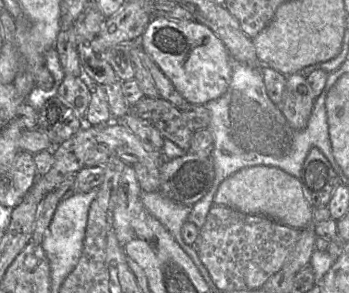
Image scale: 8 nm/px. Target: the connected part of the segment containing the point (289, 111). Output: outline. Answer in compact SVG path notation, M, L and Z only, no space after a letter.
M300 72L287 76L280 110L293 129L307 126L315 100L306 76Z

